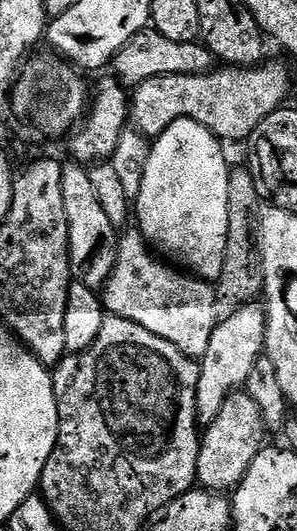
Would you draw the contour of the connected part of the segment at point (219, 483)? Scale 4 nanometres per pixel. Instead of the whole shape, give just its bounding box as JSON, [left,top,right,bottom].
[198,393,268,493]

